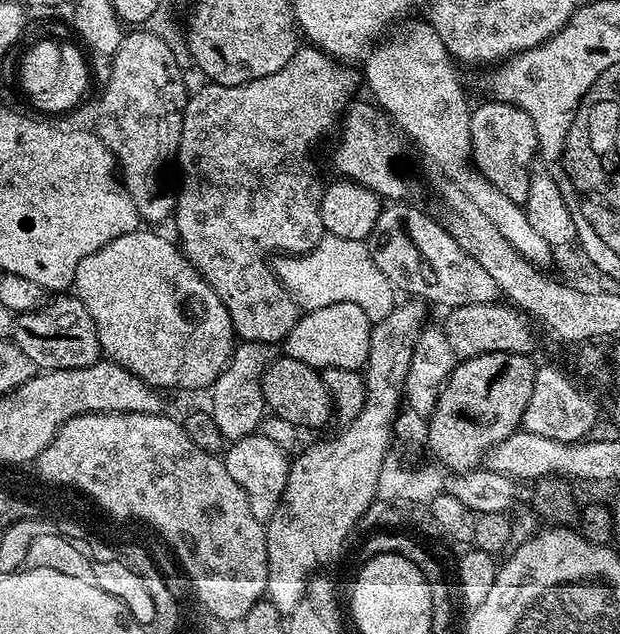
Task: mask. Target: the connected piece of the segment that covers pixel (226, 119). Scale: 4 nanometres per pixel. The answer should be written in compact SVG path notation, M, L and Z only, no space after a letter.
M313 44L299 45L298 51L280 68L280 72L272 72L272 76L257 78L244 84L235 86L220 86L217 84L205 84L198 91L191 93L186 100L186 111L182 117L182 135L180 136L180 148L178 149L177 169L180 171L180 185L176 190L176 201L174 203L174 212L172 223L178 229L177 245L182 254L193 264L194 269L198 271L199 276L213 288L216 296L228 308L228 316L234 325L234 333L241 341L258 341L273 344L285 343L286 337L292 332L293 326L300 317L300 307L294 302L289 290L287 290L278 275L272 269L271 263L266 263L266 257L269 254L277 255L279 252L285 252L287 255L307 254L318 246L318 241L324 236L322 221L318 205L322 199L322 190L318 186L318 178L314 175L314 166L306 157L310 154L310 149L329 132L341 123L348 107L351 105L354 93L360 88L360 74L353 65L340 64L337 58L331 58L329 54L319 50Z

